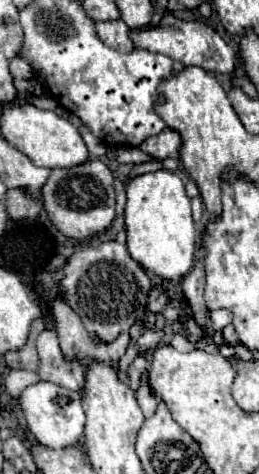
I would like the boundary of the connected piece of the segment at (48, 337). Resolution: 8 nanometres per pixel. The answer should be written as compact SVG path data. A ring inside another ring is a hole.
M44 330L36 340L36 348L38 348L38 356L40 356L38 376L42 380L82 392L82 388L84 388L84 362L76 362L76 360L66 362L62 358L62 352L58 346L58 336L54 330Z

